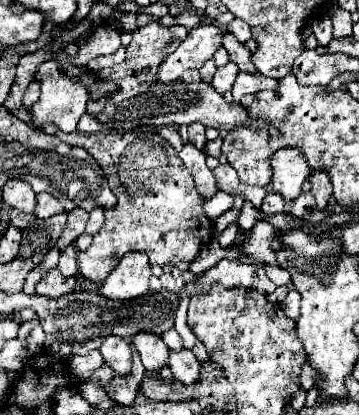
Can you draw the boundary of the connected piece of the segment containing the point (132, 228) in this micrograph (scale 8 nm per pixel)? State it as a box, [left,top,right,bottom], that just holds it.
[55,130,213,282]

